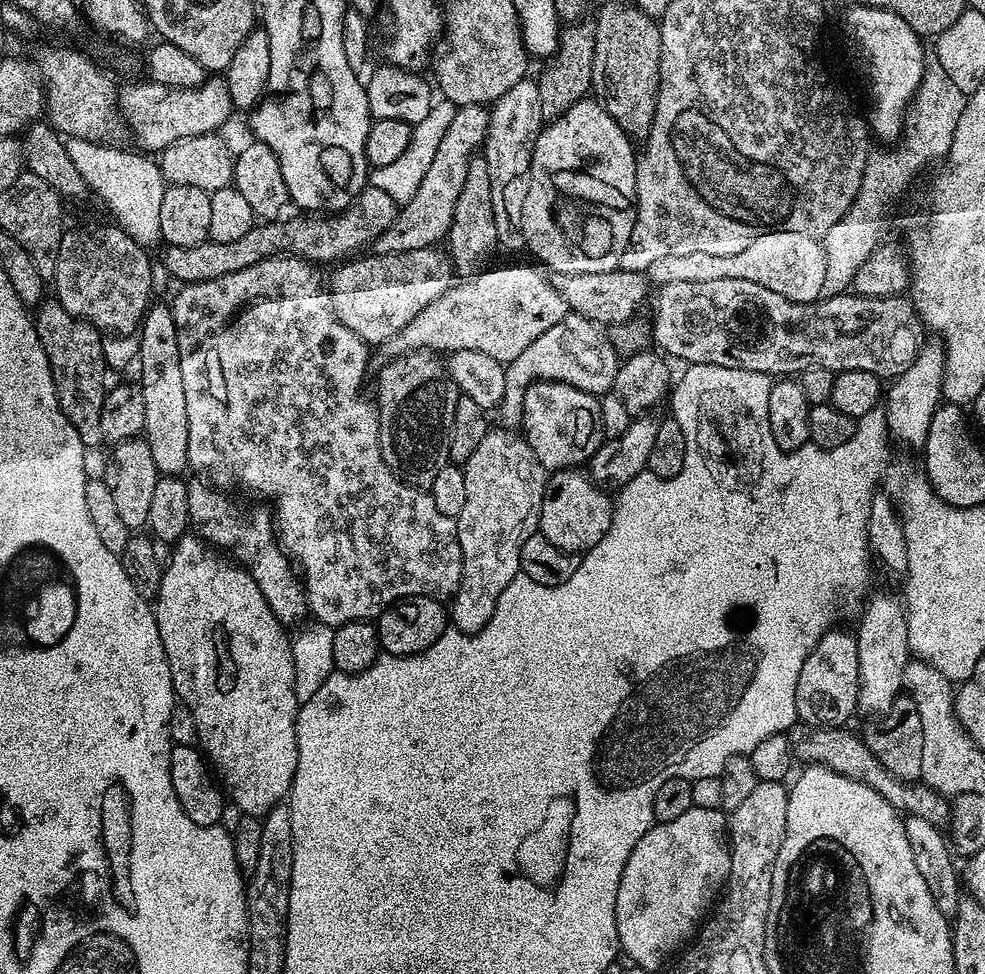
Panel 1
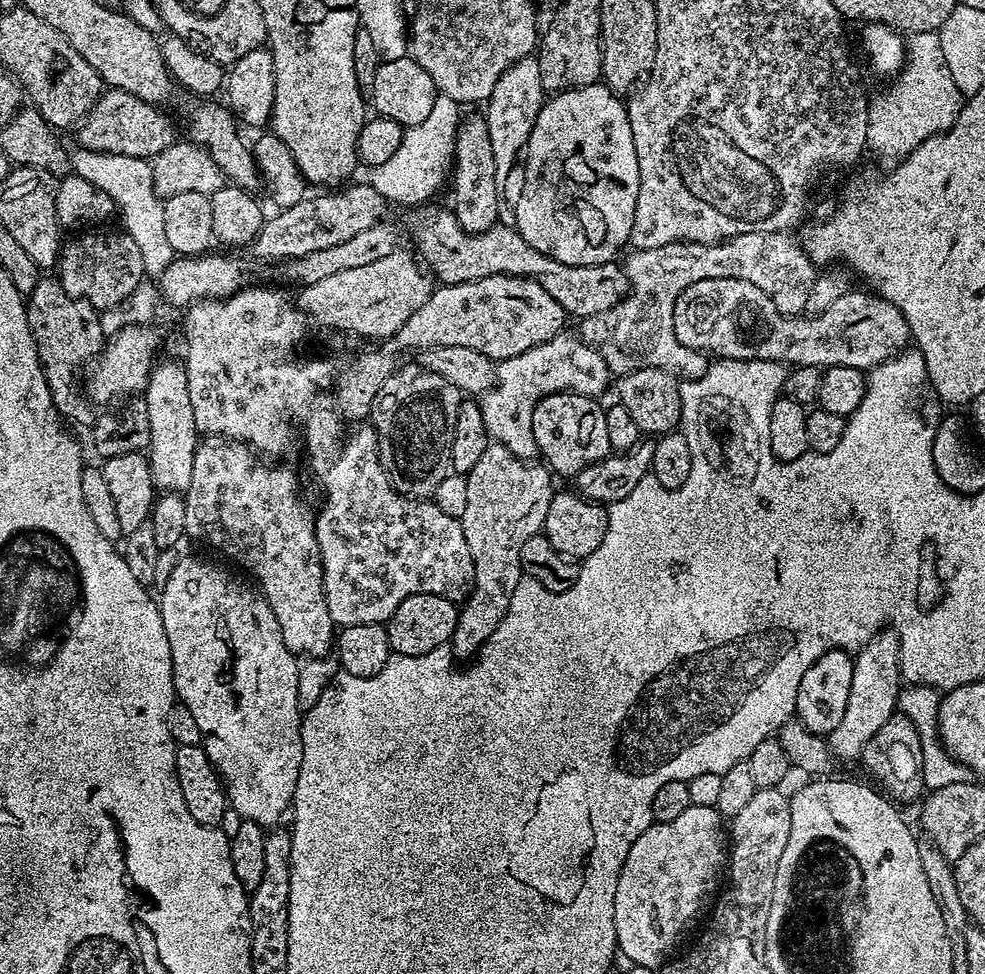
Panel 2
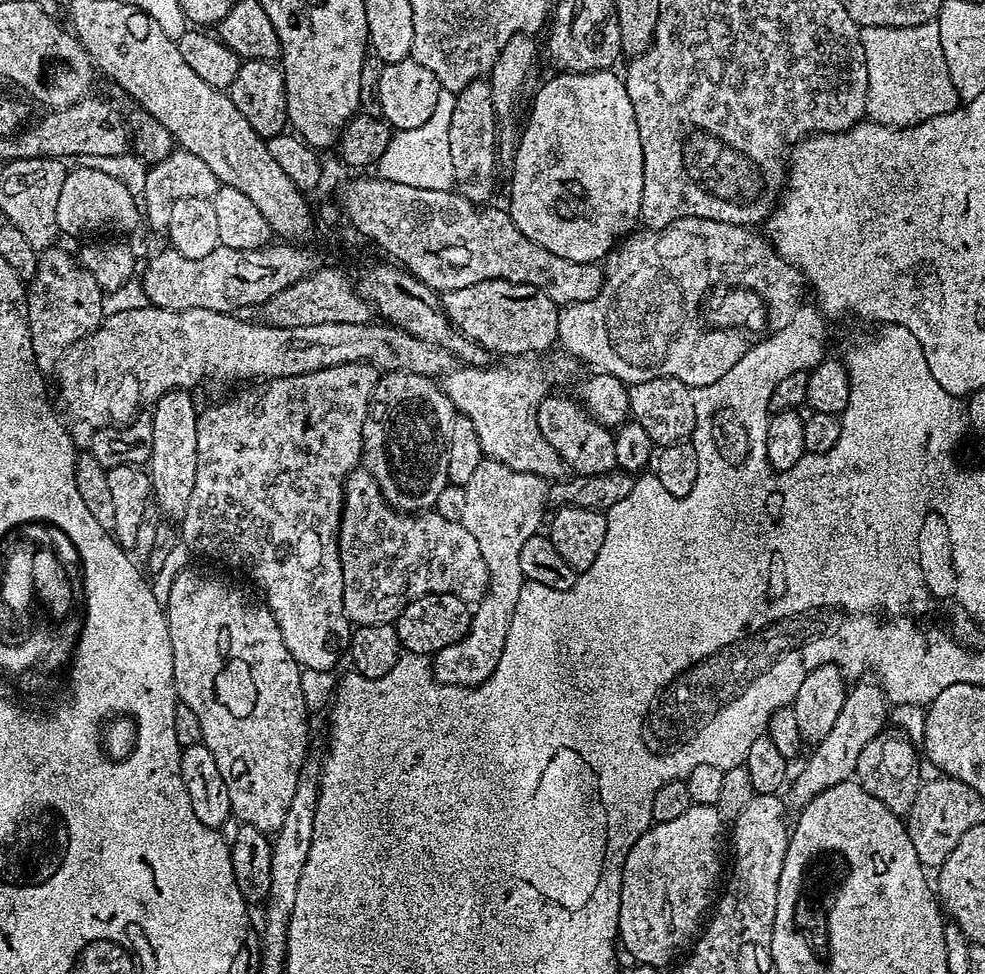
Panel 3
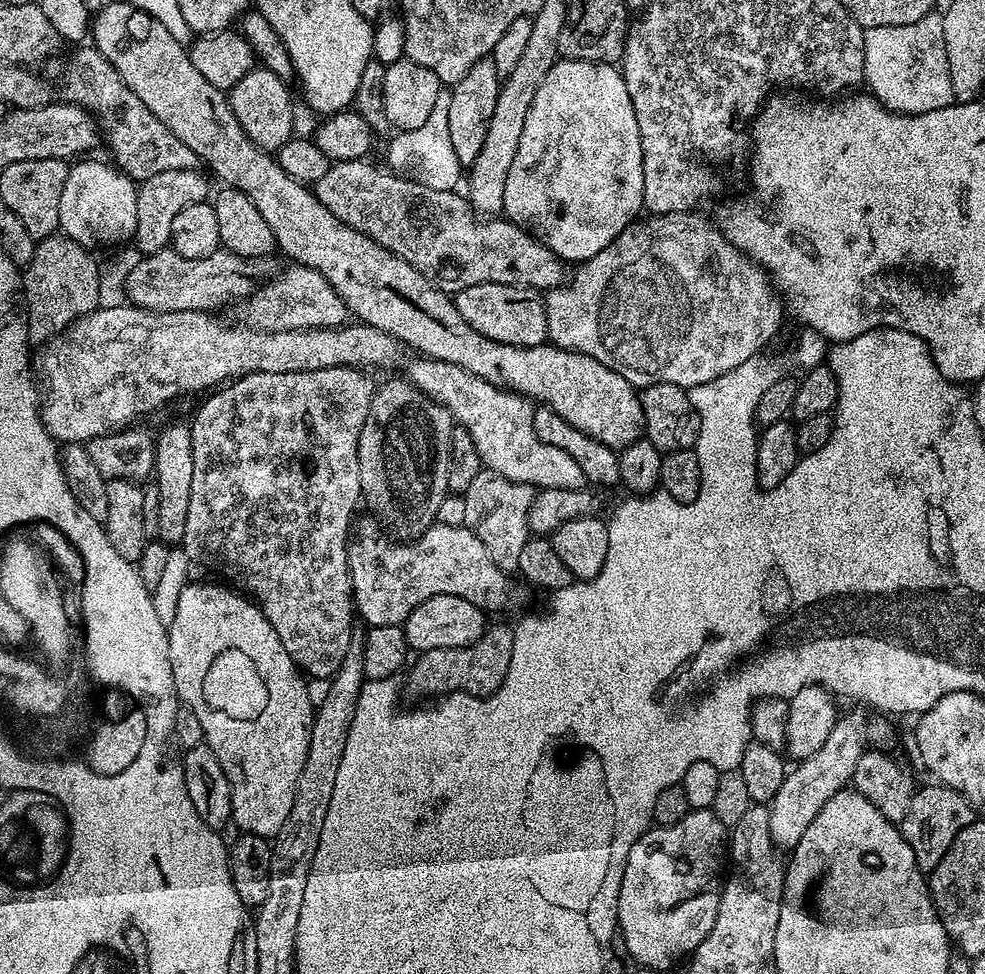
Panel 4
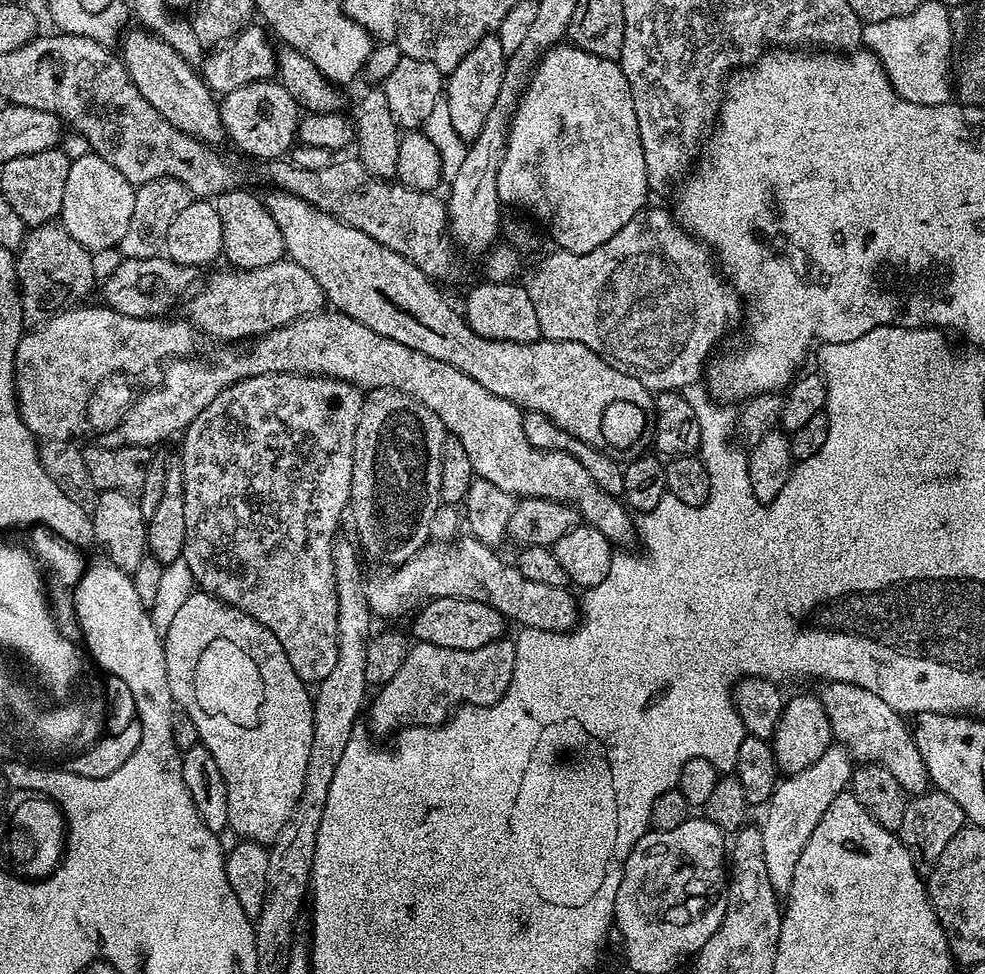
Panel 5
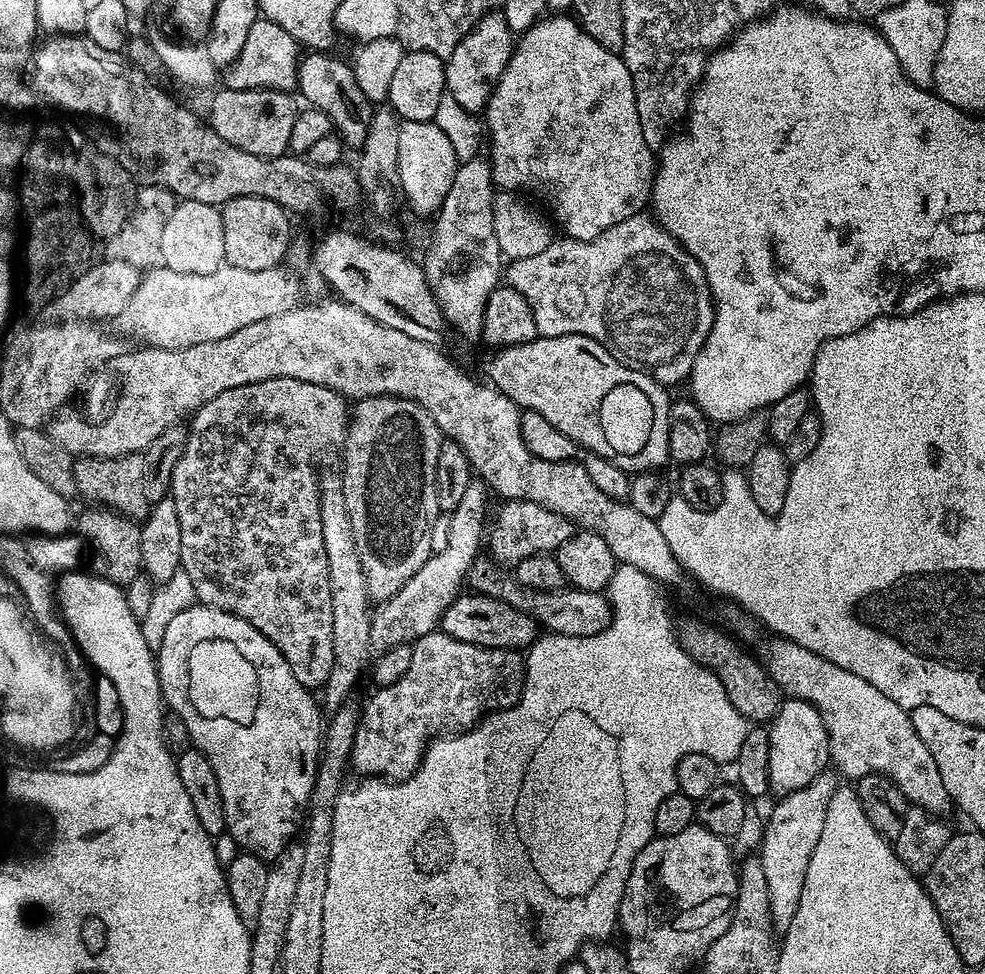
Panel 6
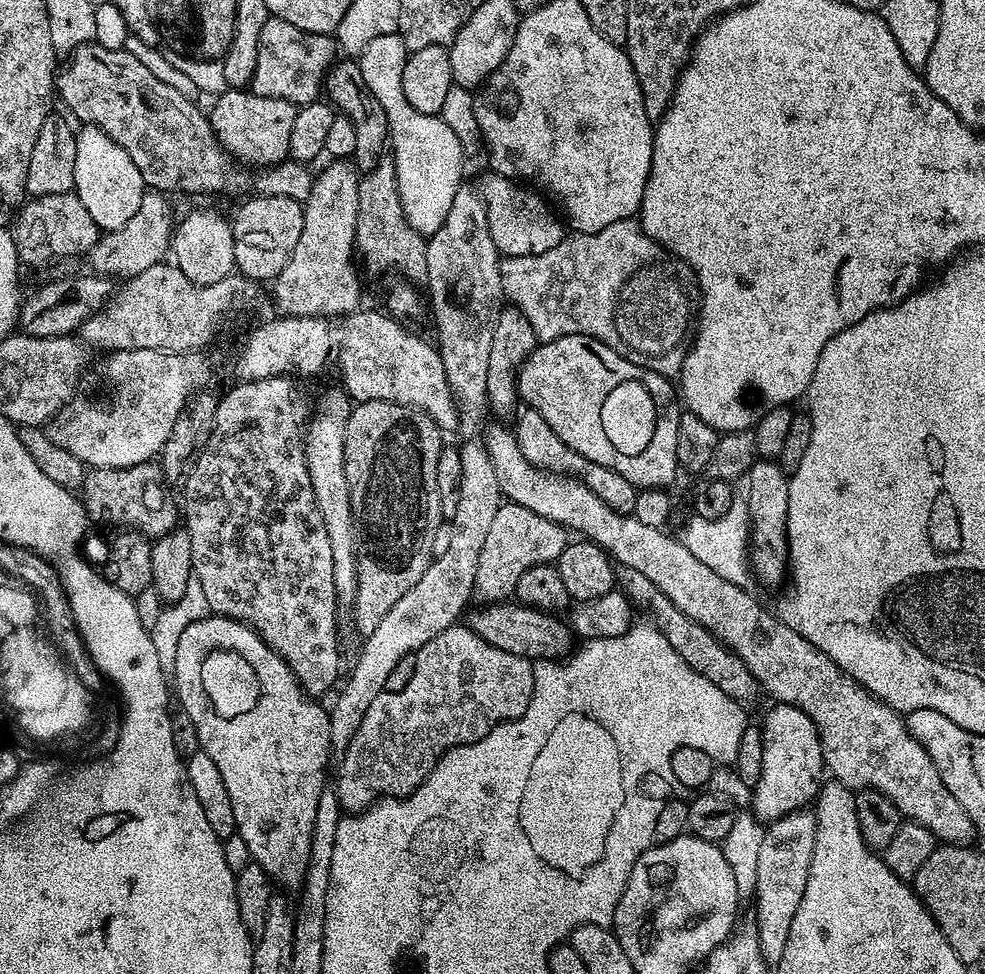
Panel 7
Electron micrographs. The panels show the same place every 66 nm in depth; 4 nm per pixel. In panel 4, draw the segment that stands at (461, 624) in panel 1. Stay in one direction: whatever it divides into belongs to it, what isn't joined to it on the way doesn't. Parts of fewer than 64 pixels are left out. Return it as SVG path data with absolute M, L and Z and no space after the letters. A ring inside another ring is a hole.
M481 470L462 495L466 502L467 528L486 546L494 566L503 572L515 573L522 546L530 539L528 511L534 495L532 485L510 482L510 478L502 478L502 474ZM500 624L492 628L491 625L484 635L478 638L478 642L465 648L419 653L407 669L407 672L409 671L408 688L420 696L433 696L432 698L449 694L467 694L487 698L498 690L498 686L502 686L502 678L506 678L506 670L510 666L511 649L512 628L508 626L503 628Z

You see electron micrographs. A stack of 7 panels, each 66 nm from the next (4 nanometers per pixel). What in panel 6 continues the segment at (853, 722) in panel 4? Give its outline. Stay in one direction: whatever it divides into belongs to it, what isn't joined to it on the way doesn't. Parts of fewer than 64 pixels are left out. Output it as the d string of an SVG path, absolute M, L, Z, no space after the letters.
M825 770L802 790L779 797L764 824L764 838L760 842L758 855L762 871L766 874L766 890L772 915L772 926L777 933L783 934L794 920L798 908L798 898L802 896L802 882L806 876L806 866L810 864L810 854L818 846L822 834L822 822L826 822L826 806L834 798L838 787L835 771Z

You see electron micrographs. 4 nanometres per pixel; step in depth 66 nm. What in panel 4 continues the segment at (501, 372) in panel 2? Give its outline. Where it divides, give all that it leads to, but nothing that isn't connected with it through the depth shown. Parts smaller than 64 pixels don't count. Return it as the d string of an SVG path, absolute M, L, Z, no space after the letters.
M416 358L410 364L407 379L422 394L441 404L453 421L468 431L474 450L480 455L480 463L487 471L502 474L502 478L510 478L510 482L531 484L536 490L585 487L582 466L578 466L566 450L558 450L558 446L550 446L538 438L534 430L534 404L527 396L494 386L450 362Z

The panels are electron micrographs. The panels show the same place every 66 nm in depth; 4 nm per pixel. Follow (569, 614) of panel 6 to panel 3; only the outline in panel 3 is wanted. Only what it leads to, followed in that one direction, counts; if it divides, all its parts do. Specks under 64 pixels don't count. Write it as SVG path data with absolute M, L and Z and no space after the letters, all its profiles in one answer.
M367 470L351 472L348 481L344 483L344 509L340 515L340 531L338 533L340 542L340 561L342 562L342 582L344 583L344 612L348 615L353 625L361 624L391 624L400 616L400 611L411 602L422 598L427 592L434 594L454 594L462 598L470 606L479 604L480 600L488 592L488 571L486 561L482 558L482 550L478 550L478 538L466 530L466 526L459 520L442 518L435 510L429 510L419 514L401 514L392 505L386 502L381 494L378 482Z

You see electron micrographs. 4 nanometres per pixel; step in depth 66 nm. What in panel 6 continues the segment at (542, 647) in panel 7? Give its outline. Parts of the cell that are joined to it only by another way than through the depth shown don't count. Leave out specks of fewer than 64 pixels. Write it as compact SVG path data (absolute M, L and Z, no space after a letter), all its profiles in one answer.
M461 594L442 614L439 631L446 633L450 638L456 638L458 642L470 642L474 646L483 648L527 650L536 641L538 625L525 612L514 610L514 606L498 598L479 594Z

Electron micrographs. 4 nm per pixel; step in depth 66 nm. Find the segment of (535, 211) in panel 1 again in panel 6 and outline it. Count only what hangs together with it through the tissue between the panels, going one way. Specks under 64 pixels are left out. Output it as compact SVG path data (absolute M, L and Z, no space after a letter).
M552 14L547 18L541 18L536 21L536 25L533 28L527 28L525 32L515 41L512 57L510 62L506 66L506 70L502 70L502 74L498 78L498 82L493 86L492 93L488 99L486 107L482 112L482 120L486 125L486 140L492 143L492 156L490 155L490 163L492 166L492 183L497 189L506 192L515 192L520 194L529 194L528 192L533 192L536 196L544 196L546 203L552 207L551 215L554 217L556 215L555 223L558 225L560 223L560 228L565 237L569 240L593 240L598 238L598 234L602 234L606 230L610 230L610 226L618 226L618 222L626 222L626 218L630 218L634 214L645 211L646 205L652 199L652 182L654 179L654 150L646 142L646 138L642 134L642 122L638 118L638 106L636 105L636 99L634 98L634 82L630 78L630 70L626 70L626 62L624 61L623 55L620 52L612 52L606 46L602 46L602 42L598 42L594 38L590 38L590 34L586 34L580 26L579 20L573 18L568 14Z

